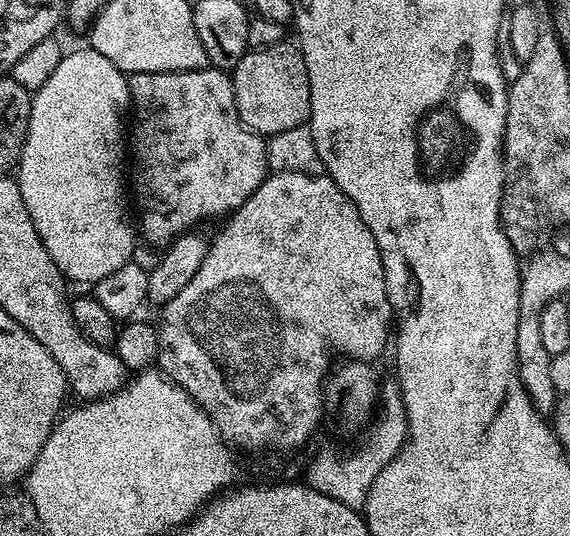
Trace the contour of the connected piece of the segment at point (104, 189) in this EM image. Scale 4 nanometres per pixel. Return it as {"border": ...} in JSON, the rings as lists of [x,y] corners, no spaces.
{"border":[[[84,49],[84,51],[68,50],[64,54],[61,65],[57,65],[57,70],[53,72],[53,77],[49,77],[49,81],[45,81],[45,85],[41,85],[41,89],[34,92],[31,100],[29,133],[17,164],[17,172],[19,171],[17,182],[21,189],[21,197],[25,201],[25,209],[29,209],[29,217],[33,221],[33,225],[37,229],[37,233],[49,253],[49,257],[53,257],[57,269],[61,269],[64,280],[70,281],[72,284],[74,284],[73,282],[88,283],[88,285],[100,283],[105,277],[117,273],[117,269],[121,269],[121,265],[132,262],[134,256],[131,254],[135,251],[135,235],[137,239],[137,231],[133,223],[133,228],[131,228],[131,223],[127,220],[127,207],[123,204],[123,179],[125,183],[125,163],[123,167],[125,123],[123,127],[123,114],[128,114],[130,101],[128,76],[124,72],[119,71],[117,65],[113,65],[113,61],[109,61],[109,57],[101,57],[101,53],[90,49]]]}

